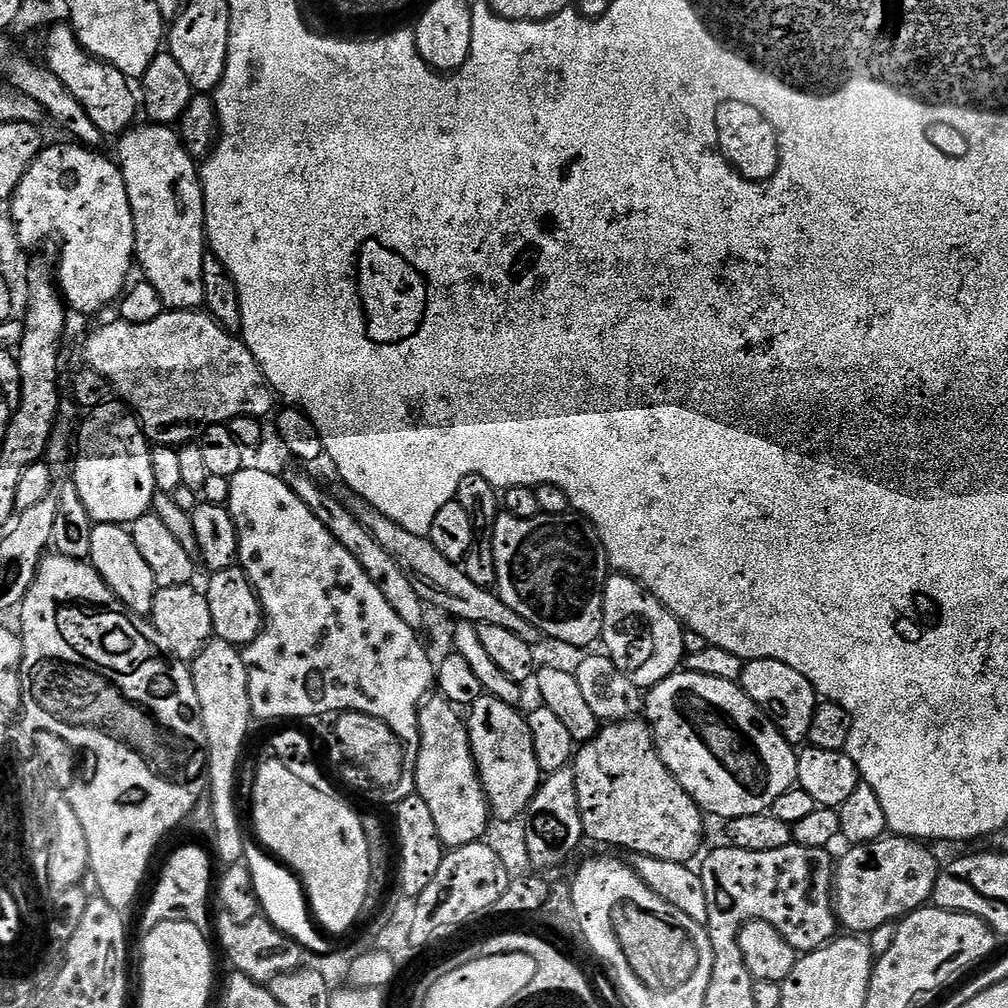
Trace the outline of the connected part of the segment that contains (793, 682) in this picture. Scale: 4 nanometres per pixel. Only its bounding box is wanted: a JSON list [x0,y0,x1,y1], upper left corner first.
[738,658,818,746]

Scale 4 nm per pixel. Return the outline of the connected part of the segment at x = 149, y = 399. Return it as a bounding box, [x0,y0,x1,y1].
[83,310,278,446]

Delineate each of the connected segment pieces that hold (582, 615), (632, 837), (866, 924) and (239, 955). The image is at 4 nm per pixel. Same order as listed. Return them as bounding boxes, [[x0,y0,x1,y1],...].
[[494,514,610,648],[574,719,705,864],[834,834,942,934],[216,911,305,985]]

